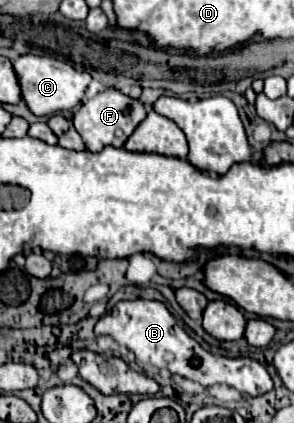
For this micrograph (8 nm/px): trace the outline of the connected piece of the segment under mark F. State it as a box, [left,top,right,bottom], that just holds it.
[72,89,146,153]

